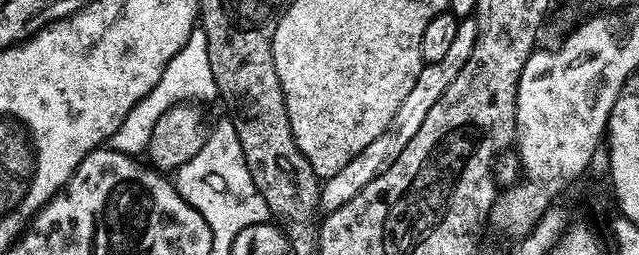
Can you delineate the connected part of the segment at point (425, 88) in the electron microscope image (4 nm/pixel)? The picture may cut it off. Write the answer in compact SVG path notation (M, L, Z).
M462 19L457 25L455 38L447 50L447 55L439 58L439 62L431 62L422 67L419 78L415 82L415 86L411 86L403 106L399 106L395 118L391 118L391 126L387 126L387 130L383 130L383 134L379 134L379 138L375 138L375 142L370 142L364 148L363 154L355 154L355 158L351 158L351 162L347 162L347 166L343 166L343 170L339 170L339 174L324 177L321 186L320 211L322 213L334 212L339 210L339 206L343 206L343 202L351 202L351 198L355 198L355 194L359 194L359 190L363 190L363 186L367 186L367 182L371 182L379 174L383 174L383 170L387 170L387 166L391 166L391 162L395 162L395 158L399 158L399 154L403 154L407 142L411 142L411 138L415 138L415 134L419 134L419 126L423 126L423 122L427 118L427 110L431 110L431 106L435 106L435 102L439 102L439 98L443 98L443 90L447 90L447 86L451 86L451 82L455 82L455 74L459 74L459 70L463 70L463 62L467 62L467 58L471 58L471 50L475 50L476 37L476 19Z

